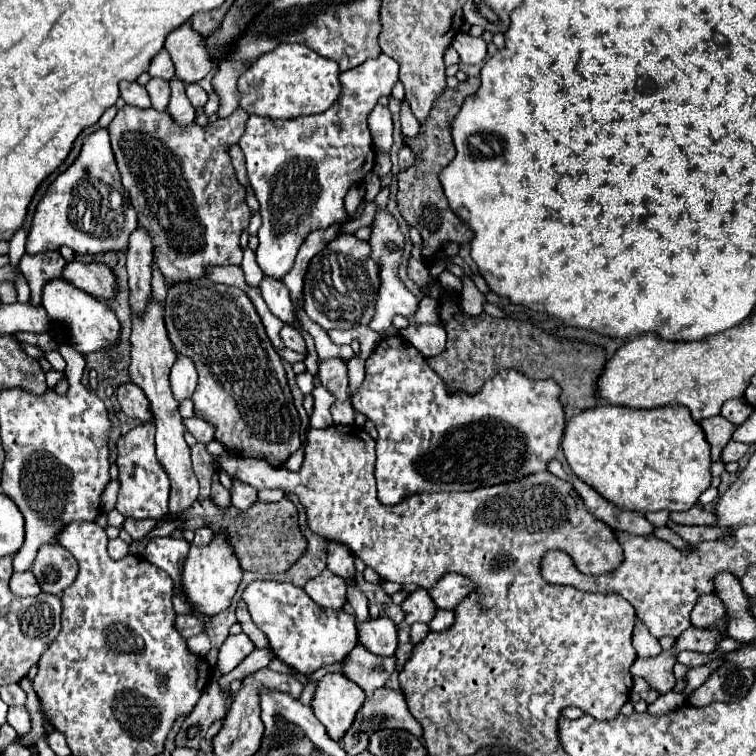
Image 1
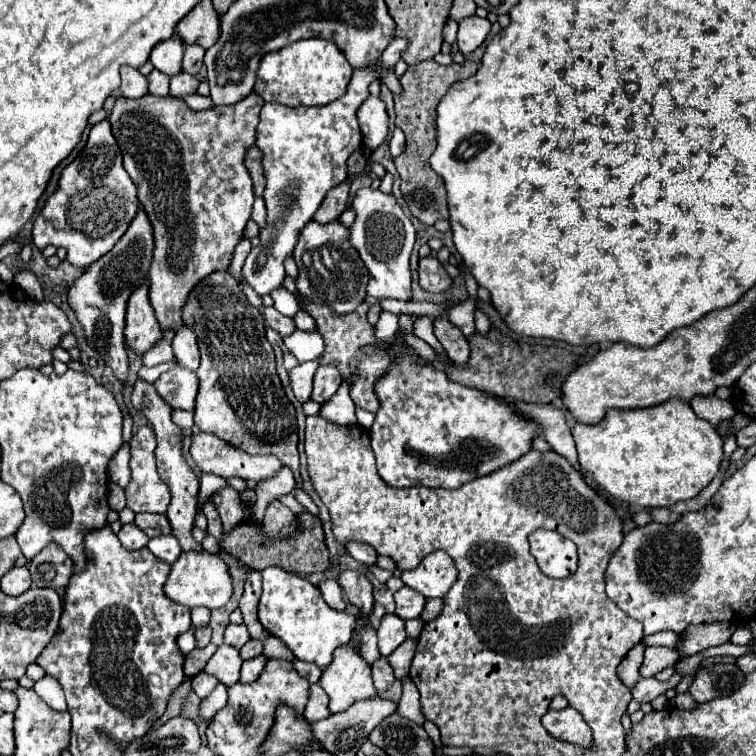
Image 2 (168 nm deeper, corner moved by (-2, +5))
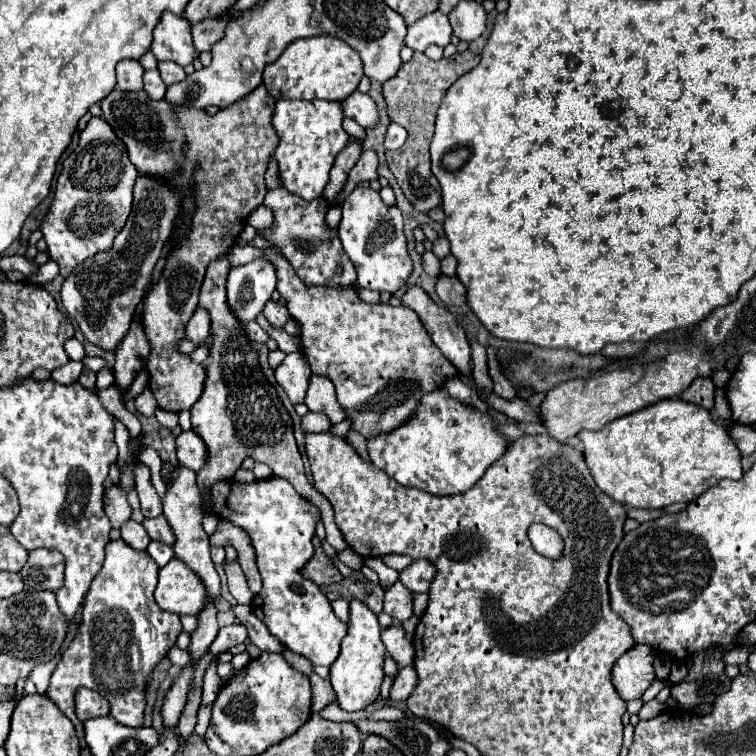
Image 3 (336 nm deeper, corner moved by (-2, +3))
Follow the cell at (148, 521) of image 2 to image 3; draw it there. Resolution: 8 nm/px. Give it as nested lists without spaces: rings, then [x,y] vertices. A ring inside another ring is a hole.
[[[157,516],[157,518],[145,518],[143,526],[147,528],[151,540],[159,540],[159,542],[165,542],[165,544],[173,546],[175,534],[173,534],[171,526],[167,524],[167,520],[165,520],[163,516]]]

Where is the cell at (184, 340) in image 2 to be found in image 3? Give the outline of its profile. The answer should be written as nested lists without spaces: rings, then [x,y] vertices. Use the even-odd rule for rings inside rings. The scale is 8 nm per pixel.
[[[197,308],[195,314],[193,314],[193,318],[187,324],[187,340],[203,342],[209,336],[209,330],[211,330],[209,312],[205,308]]]

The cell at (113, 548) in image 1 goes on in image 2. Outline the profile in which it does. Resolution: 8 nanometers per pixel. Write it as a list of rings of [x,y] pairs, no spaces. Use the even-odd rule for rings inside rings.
[[[123,524],[123,528],[117,532],[117,538],[127,550],[139,550],[149,542],[149,538],[135,524]]]

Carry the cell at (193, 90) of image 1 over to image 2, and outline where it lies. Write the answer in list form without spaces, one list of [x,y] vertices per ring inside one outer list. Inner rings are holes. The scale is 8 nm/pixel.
[[[179,72],[171,78],[171,96],[183,98],[187,94],[197,94],[197,88],[199,88],[199,80],[185,72]]]

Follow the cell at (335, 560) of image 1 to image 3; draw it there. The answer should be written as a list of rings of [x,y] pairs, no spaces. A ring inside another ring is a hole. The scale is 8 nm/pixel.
[[[351,600],[351,618],[349,618],[349,630],[347,636],[341,642],[341,654],[331,666],[331,684],[337,694],[337,702],[347,712],[363,710],[365,706],[373,704],[379,698],[381,684],[385,678],[383,672],[383,660],[387,656],[387,650],[379,638],[381,626],[377,622],[377,616],[369,612],[363,604],[357,604]]]

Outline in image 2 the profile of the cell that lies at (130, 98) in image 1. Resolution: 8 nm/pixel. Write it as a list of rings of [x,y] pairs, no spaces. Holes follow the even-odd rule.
[[[123,66],[121,68],[121,94],[125,98],[141,98],[147,94],[147,78],[131,68],[131,66]]]

